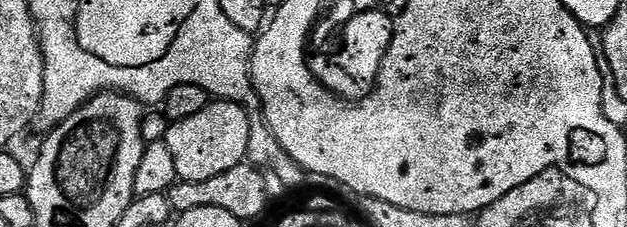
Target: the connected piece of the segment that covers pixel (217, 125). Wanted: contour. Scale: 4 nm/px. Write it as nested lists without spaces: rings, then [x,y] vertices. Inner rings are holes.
[[[213,100],[206,111],[198,111],[198,115],[190,119],[171,122],[167,127],[168,134],[163,134],[162,140],[174,155],[180,181],[214,179],[214,175],[230,171],[230,167],[241,164],[248,156],[248,144],[252,138],[248,111],[232,101]]]

